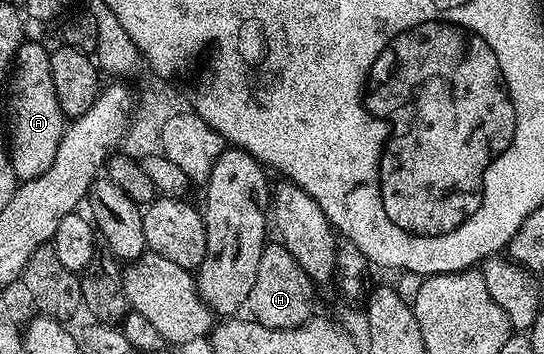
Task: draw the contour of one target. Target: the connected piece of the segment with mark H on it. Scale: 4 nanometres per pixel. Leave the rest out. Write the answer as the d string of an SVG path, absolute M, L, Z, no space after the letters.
M275 240L263 247L261 265L257 267L257 280L253 283L253 292L249 292L246 309L250 317L265 328L297 328L313 316L314 310L311 309L315 306L315 286L316 283L307 275L305 268L293 260L282 242Z

